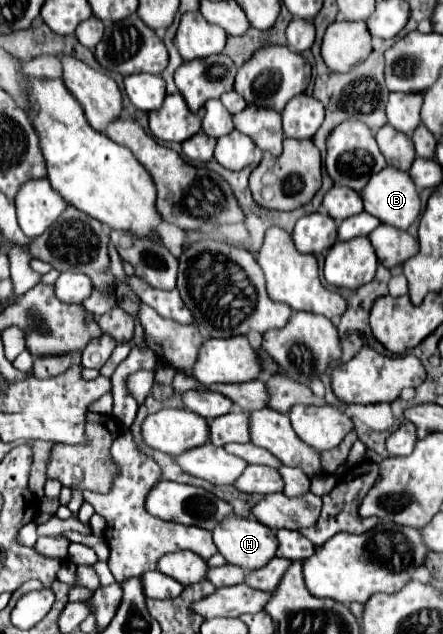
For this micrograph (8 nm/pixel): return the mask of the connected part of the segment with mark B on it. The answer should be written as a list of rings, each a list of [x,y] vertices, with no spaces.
[[[385,167],[363,189],[365,211],[381,223],[407,229],[419,215],[419,195],[409,173]]]

